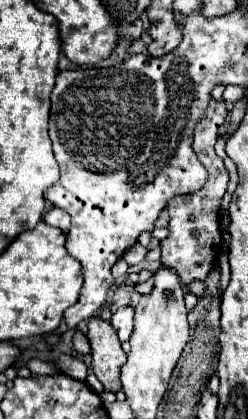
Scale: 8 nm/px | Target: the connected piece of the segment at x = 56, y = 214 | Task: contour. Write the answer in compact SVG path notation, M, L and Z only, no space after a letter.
M61 208L49 210L49 212L43 216L43 220L45 220L47 224L51 224L51 226L61 228L65 234L67 234L69 228L71 228L71 218L69 218L69 214L67 214L65 210L61 210Z

